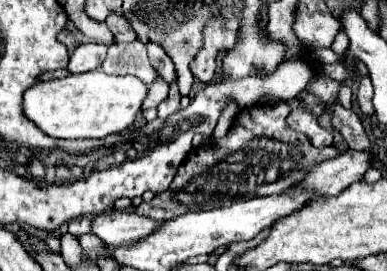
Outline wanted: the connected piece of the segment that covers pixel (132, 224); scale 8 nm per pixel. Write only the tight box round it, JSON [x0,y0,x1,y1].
[92,210,162,246]

